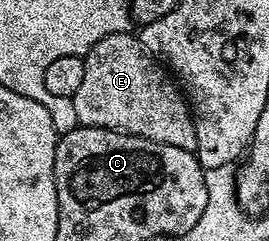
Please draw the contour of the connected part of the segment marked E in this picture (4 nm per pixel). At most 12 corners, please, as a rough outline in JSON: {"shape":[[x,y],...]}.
{"shape":[[135,33],[83,55],[79,125],[195,151],[187,97]]}

